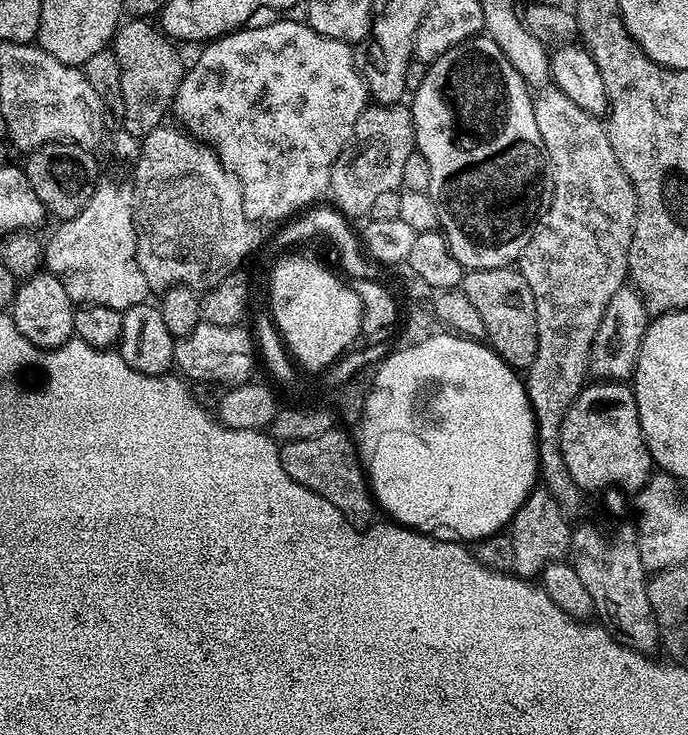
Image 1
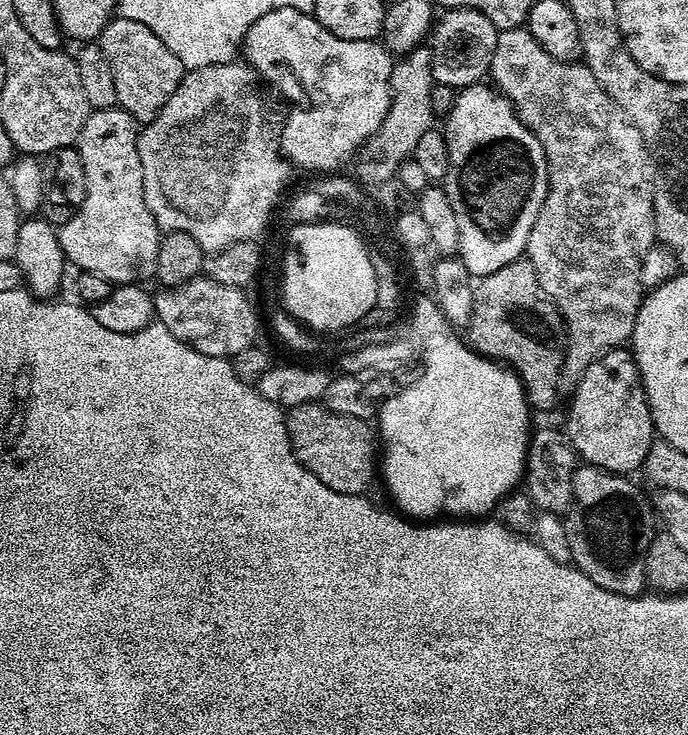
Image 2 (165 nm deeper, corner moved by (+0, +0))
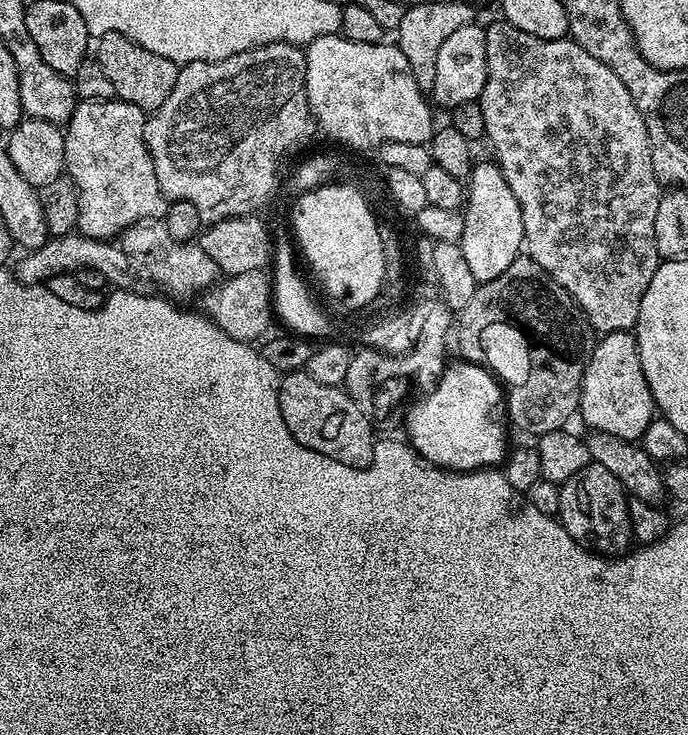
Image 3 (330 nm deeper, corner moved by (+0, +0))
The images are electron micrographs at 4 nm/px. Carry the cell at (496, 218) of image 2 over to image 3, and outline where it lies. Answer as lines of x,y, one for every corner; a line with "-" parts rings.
489,162
489,164
473,163
472,172
466,181
466,203
462,209
462,215
464,217
464,229
459,245
474,278
477,282
498,278
498,274
502,274
502,270
506,270
506,266
510,266
510,262
514,262
514,258
521,255
524,243
520,203
514,190
510,190
499,164
495,162

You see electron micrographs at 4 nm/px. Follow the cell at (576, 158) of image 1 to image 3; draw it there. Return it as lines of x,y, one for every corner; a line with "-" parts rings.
497,18
492,25
487,25
484,33
486,34
488,77
479,99
485,119
484,136
492,143
492,148
496,151
495,163
499,164
510,190
514,190
520,203
524,227
523,251
531,260
538,262
538,266
542,266
542,270
546,270
546,274
550,274
550,278
554,278
554,282
558,282
562,290
572,295
576,307
583,310
590,326
597,333
626,332
635,329
646,286
650,286
650,278
654,278
658,266
662,263
654,238
654,220
662,195
662,185
660,179
654,174
646,122
638,106
634,106
634,98
630,98
630,90
626,90
622,78
618,78
618,74
614,74
610,66
598,62
594,54
578,46
571,38
562,40
534,38
534,34
522,34
522,30
518,30
510,21
503,18

